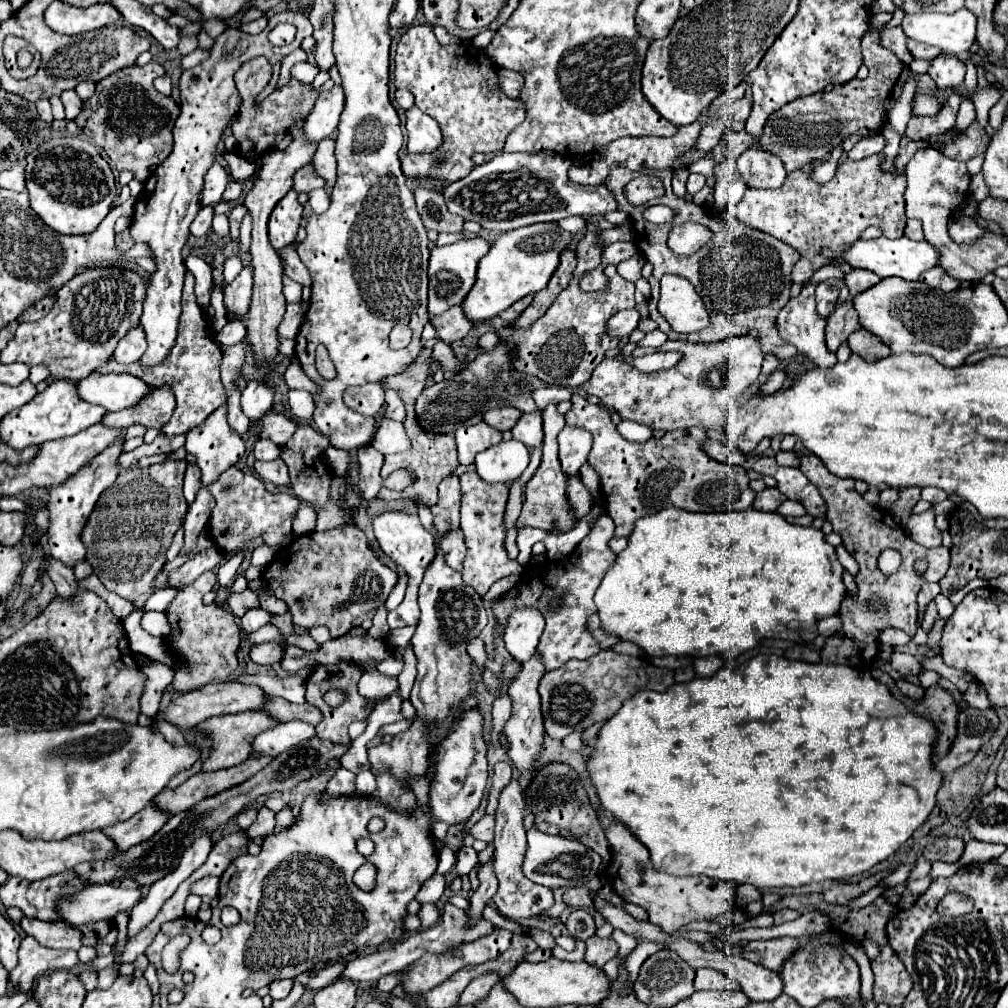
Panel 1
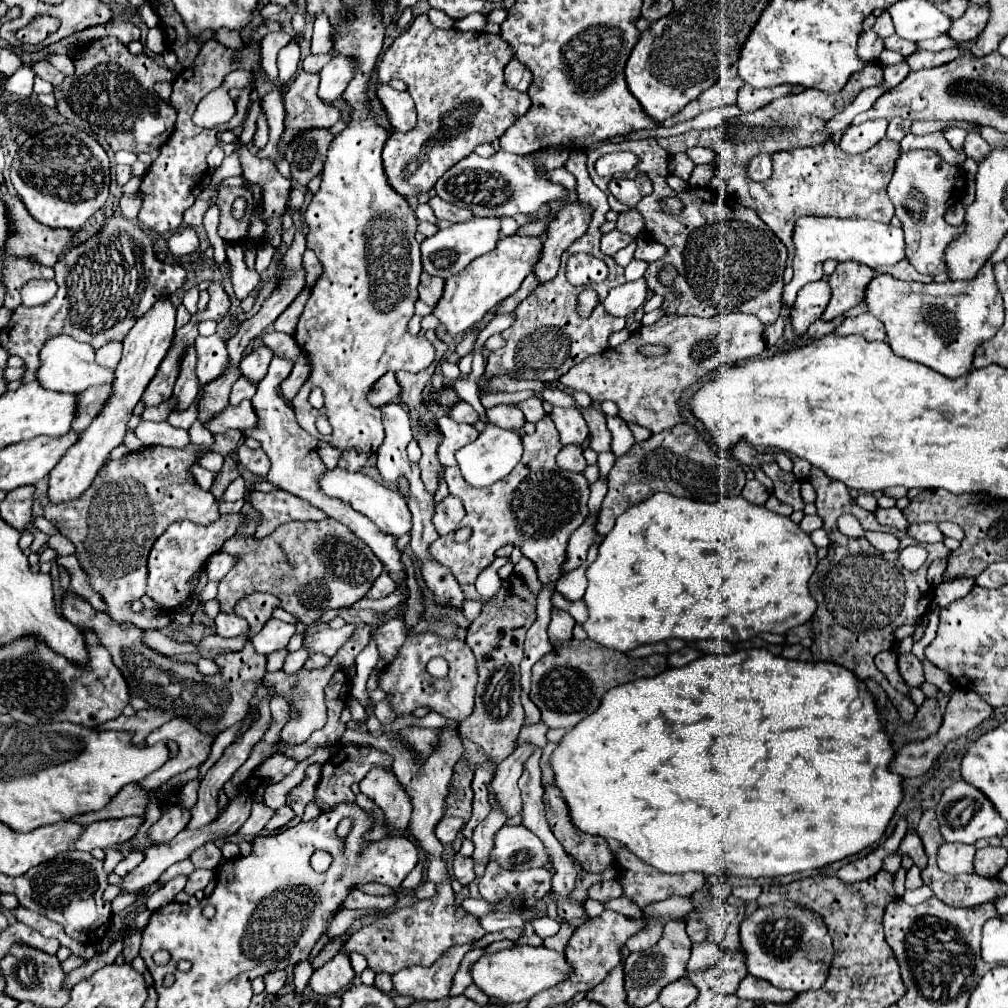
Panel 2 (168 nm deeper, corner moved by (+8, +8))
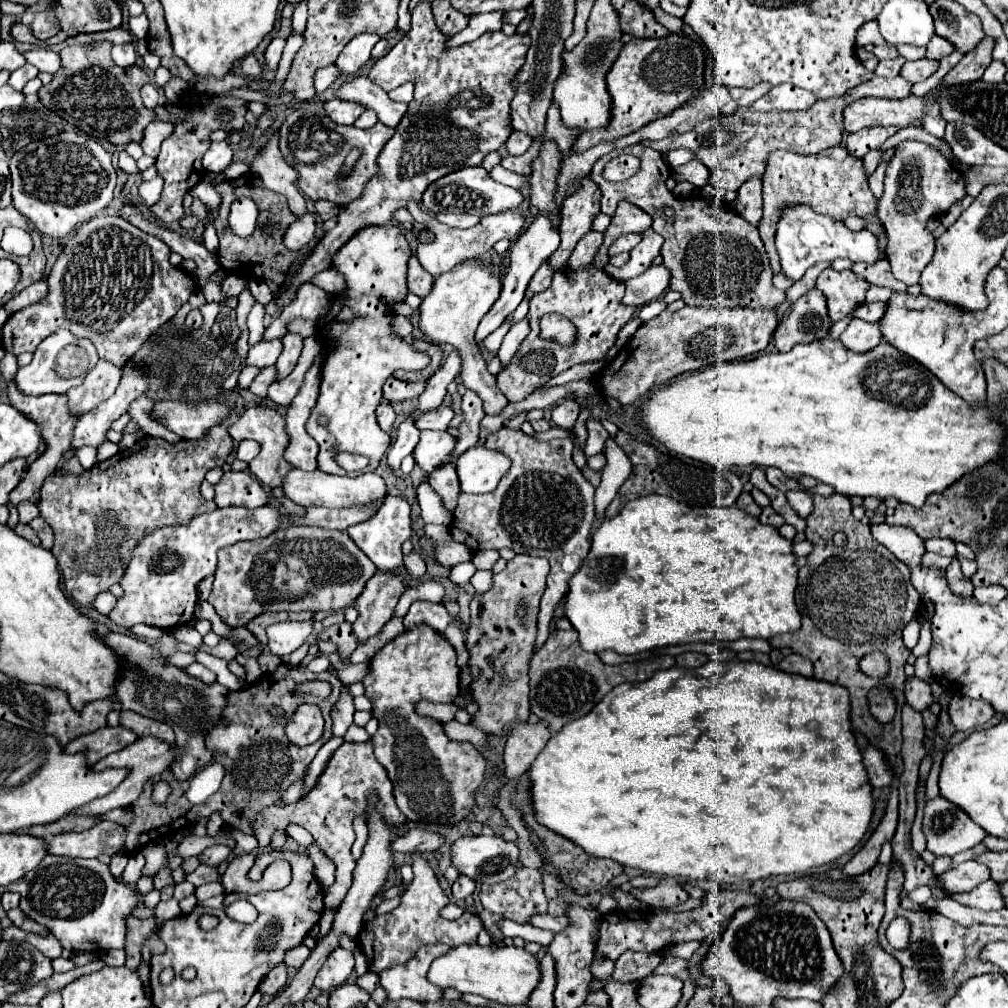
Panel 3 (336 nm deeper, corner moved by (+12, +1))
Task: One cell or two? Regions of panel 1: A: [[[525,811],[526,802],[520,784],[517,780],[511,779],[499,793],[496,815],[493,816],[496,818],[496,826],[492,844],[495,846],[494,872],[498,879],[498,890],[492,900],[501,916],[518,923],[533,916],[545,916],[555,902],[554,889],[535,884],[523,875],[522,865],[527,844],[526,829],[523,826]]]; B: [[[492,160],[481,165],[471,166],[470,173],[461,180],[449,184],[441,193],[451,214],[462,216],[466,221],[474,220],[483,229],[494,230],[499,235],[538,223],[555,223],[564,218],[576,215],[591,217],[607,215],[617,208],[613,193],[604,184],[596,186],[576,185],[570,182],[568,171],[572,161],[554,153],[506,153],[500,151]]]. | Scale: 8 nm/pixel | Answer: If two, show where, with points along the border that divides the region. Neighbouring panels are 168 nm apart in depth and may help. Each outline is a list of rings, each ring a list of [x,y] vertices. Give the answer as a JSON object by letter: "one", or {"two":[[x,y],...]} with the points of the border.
{"A":"one","B":"one"}

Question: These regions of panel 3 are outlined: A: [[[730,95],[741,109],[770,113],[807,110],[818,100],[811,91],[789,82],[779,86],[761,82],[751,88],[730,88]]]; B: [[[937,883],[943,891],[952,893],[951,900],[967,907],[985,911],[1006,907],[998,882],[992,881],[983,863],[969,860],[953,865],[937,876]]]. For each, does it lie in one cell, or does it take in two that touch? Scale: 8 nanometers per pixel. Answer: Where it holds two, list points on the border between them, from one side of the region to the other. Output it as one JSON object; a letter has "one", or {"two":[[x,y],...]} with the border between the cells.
{"A":{"two":[[772,86],[761,96],[750,108]]},"B":{"two":[[989,879],[980,882],[968,891],[952,894]]}}

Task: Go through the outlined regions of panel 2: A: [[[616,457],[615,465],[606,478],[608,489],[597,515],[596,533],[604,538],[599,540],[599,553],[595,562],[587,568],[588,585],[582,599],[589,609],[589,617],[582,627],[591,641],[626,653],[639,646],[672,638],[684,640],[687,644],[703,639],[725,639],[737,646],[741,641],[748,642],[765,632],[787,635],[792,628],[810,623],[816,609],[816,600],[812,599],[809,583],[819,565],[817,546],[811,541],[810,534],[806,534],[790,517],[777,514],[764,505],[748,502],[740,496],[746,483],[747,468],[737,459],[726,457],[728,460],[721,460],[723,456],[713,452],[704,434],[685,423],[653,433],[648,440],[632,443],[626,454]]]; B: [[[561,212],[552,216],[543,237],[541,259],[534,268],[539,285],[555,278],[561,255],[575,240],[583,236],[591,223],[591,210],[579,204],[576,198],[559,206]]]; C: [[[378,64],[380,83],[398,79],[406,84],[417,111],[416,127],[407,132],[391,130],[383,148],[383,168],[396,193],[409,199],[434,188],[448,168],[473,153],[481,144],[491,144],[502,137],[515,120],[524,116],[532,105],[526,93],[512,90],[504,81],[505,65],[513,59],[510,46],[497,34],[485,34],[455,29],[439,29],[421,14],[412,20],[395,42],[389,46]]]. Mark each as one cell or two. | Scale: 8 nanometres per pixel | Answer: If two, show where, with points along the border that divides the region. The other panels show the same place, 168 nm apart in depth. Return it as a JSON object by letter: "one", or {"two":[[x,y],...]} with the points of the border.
{"A":{"two":[[739,495],[706,502],[659,491],[629,506],[615,520],[614,526],[603,535]]},"B":"one","C":"one"}

